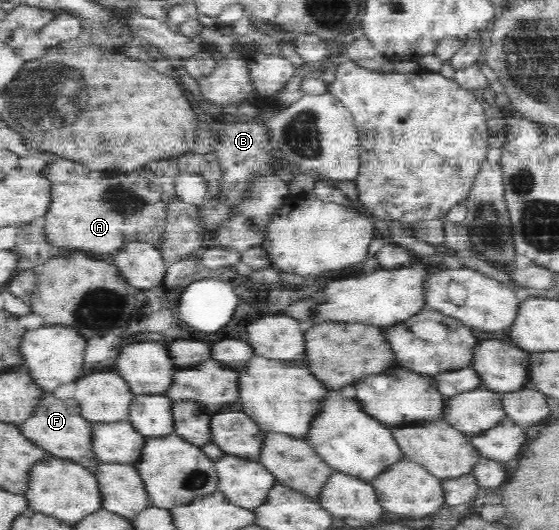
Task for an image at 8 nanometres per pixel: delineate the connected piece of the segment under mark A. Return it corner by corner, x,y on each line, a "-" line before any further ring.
190,151
180,158
152,162
146,170
132,170
122,174
104,174
90,170
84,162
58,157
43,170
53,186
53,199
45,214
47,237
52,244
72,246
75,251
98,254
112,253
132,240
150,240
150,230
164,231
167,219
162,220
167,206
176,196
174,178
178,173
192,173
206,179
211,197
221,195
225,170
217,152
198,154

